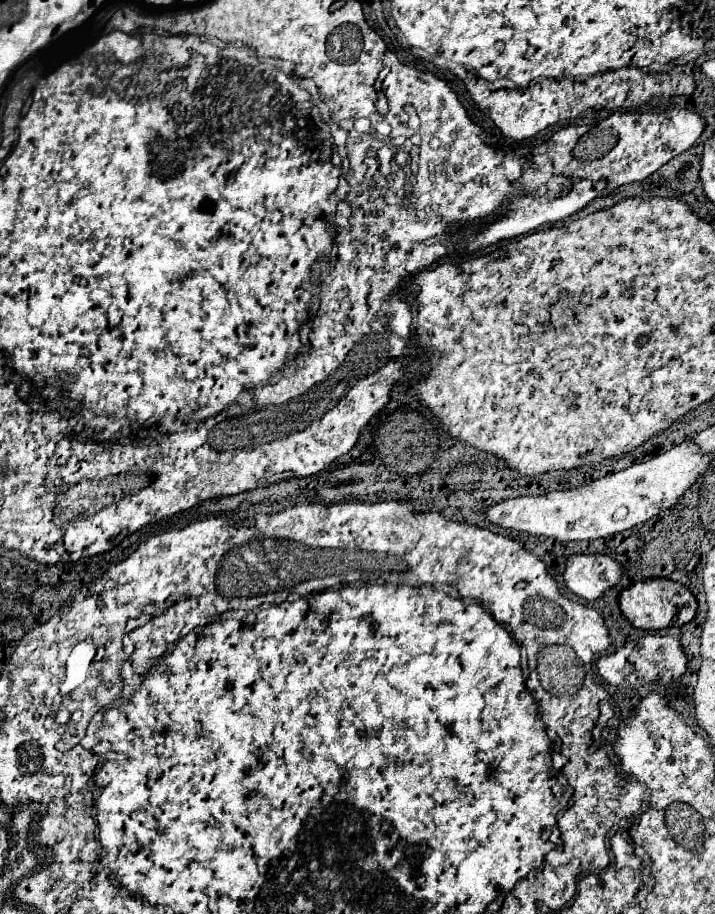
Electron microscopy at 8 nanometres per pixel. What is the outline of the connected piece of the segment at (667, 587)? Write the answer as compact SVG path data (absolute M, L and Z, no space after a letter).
M650 578L632 584L630 588L622 590L620 594L620 610L632 622L632 626L642 630L662 630L668 626L684 626L694 620L698 610L698 600L694 594L678 582L666 578Z

